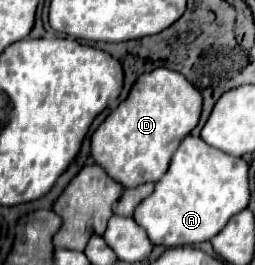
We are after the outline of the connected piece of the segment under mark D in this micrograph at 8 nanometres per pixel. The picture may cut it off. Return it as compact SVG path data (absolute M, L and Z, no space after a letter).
M155 69L153 73L145 73L133 85L129 97L121 101L121 105L105 119L105 123L93 133L93 157L97 165L107 169L113 179L119 179L121 185L137 187L143 183L157 183L169 169L171 157L177 151L179 143L197 127L203 111L203 97L199 89L195 89L181 73L171 69Z

